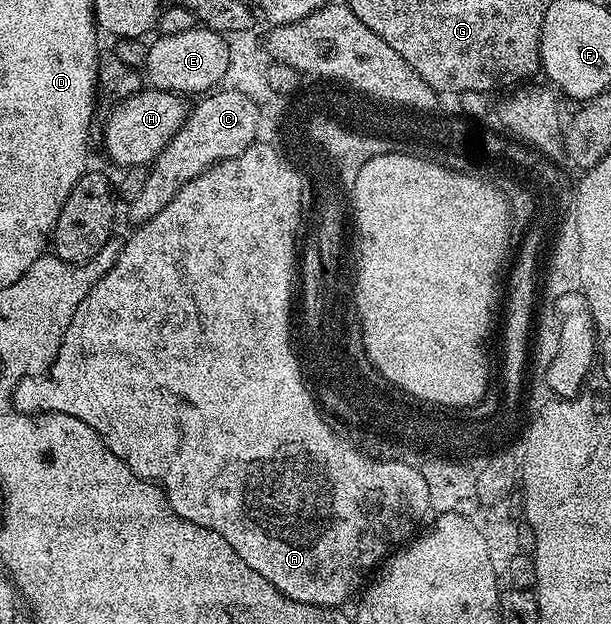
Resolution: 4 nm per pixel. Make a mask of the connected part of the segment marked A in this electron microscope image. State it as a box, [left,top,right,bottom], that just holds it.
[51,145,428,608]

